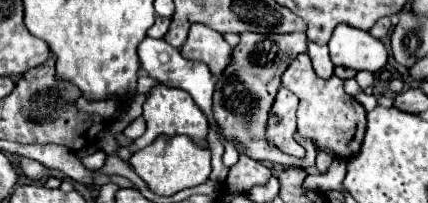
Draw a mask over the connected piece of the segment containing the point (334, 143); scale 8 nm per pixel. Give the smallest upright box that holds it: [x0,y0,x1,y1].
[281,54,365,160]

